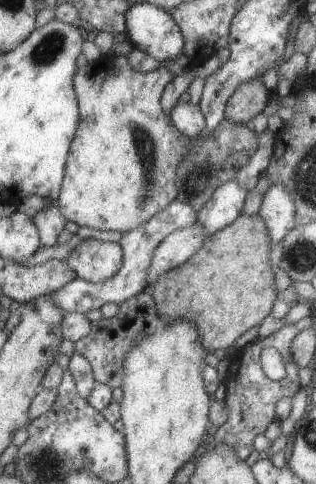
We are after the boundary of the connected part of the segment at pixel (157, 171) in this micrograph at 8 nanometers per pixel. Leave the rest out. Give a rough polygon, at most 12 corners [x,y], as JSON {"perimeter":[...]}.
{"perimeter":[[77,68],[67,221],[124,234],[177,198],[173,78]]}

